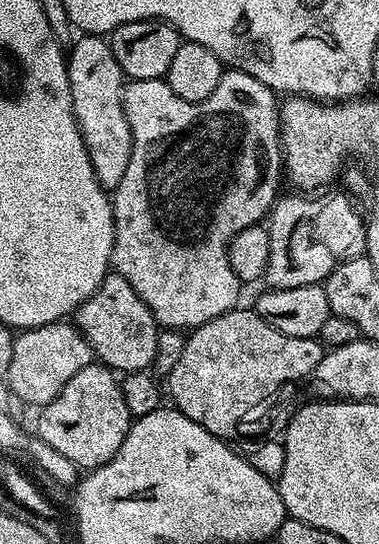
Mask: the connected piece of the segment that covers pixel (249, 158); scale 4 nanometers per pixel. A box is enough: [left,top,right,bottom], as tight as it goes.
[111,70,282,330]

